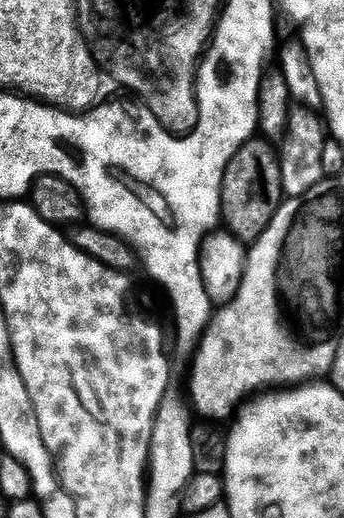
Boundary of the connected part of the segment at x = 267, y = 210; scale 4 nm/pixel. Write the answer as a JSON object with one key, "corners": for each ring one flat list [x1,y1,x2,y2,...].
{"corners":[[262,138,251,139,242,147,231,160,223,174,223,188,221,189,221,223,232,238,239,240,244,245,250,245,258,241,261,233,273,221,279,206,285,202,283,194,283,178,279,168,279,158,276,150]]}

